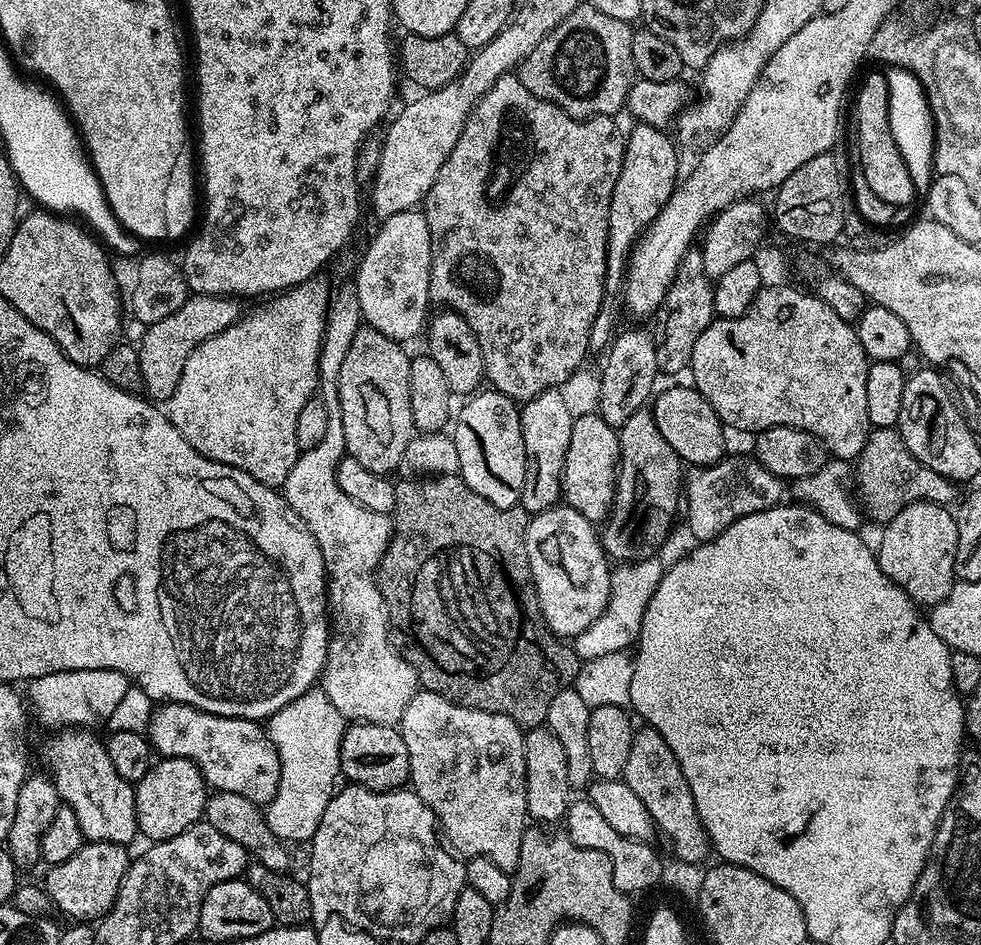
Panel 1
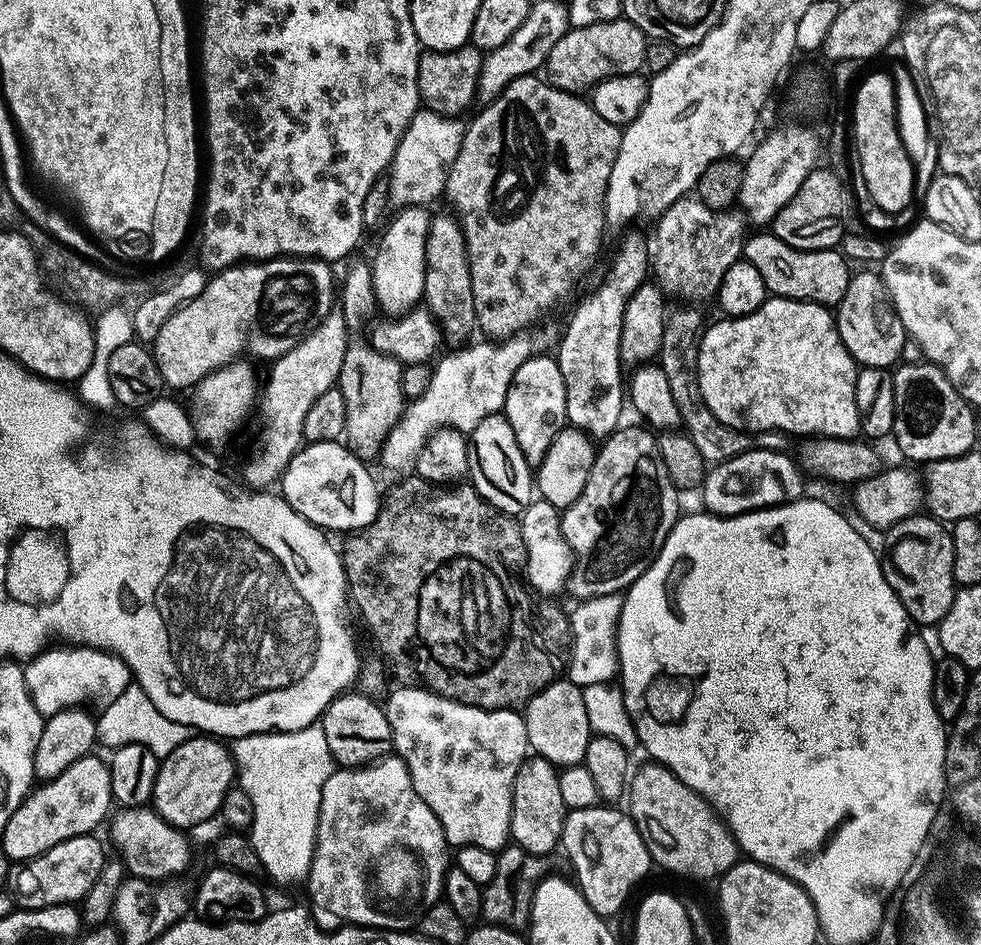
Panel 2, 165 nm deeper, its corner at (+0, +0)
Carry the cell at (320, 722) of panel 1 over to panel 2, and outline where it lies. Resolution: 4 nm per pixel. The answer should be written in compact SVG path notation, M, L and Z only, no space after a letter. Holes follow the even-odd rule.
M319 723L311 724L308 728L294 730L293 732L259 732L253 736L238 736L231 741L230 751L236 765L238 787L249 795L253 807L253 820L250 827L250 839L254 850L260 859L260 867L266 873L269 872L280 884L292 884L295 880L303 881L308 875L312 865L312 851L316 848L316 827L318 826L318 814L322 802L322 786L326 786L326 778L334 771L334 761L330 754L330 746L326 746L326 734Z

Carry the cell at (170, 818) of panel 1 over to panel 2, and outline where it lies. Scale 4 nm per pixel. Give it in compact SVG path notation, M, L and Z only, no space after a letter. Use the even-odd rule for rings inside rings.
M197 734L160 760L150 804L168 824L189 830L221 811L223 798L233 787L237 774L231 751L220 744L223 743L219 739Z

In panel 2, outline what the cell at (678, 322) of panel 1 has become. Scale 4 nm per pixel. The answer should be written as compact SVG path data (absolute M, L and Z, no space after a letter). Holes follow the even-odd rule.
M681 198L676 200L664 212L659 213L656 224L656 244L650 248L650 272L655 283L662 289L665 297L685 300L688 306L700 306L703 300L708 300L719 293L722 278L726 278L726 270L741 259L746 239L746 222L735 211L715 212L710 210L700 200Z

